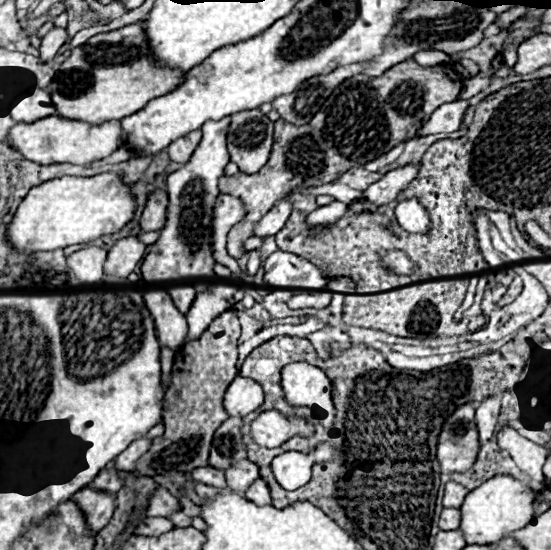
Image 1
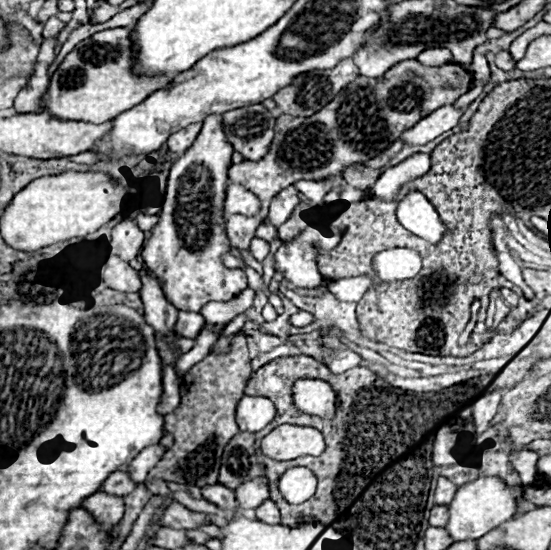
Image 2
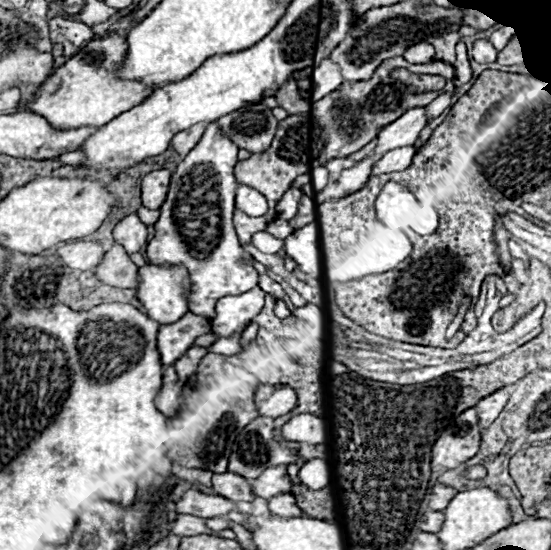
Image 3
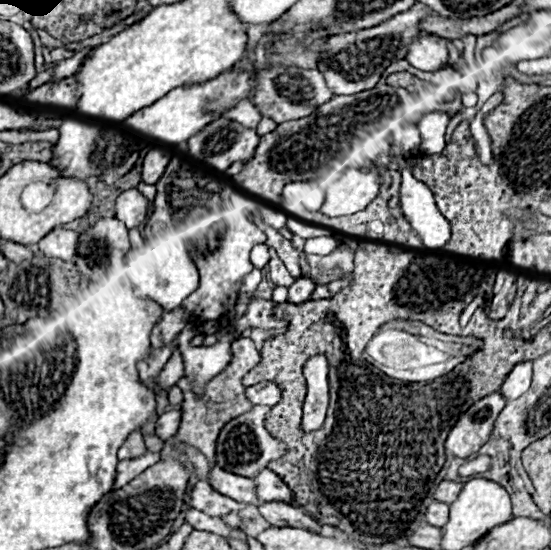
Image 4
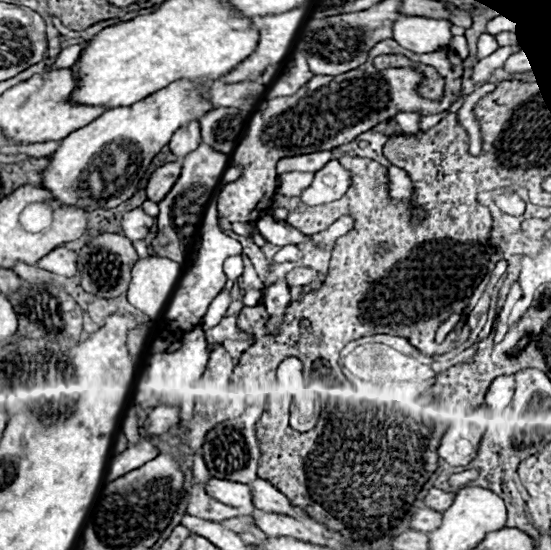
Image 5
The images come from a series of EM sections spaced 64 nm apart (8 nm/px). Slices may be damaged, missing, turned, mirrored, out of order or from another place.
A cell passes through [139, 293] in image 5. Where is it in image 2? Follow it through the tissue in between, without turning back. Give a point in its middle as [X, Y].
[162, 316]

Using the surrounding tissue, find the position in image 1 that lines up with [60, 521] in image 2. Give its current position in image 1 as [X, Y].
[58, 516]

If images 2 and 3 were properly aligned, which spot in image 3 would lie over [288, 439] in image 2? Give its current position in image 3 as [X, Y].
[307, 427]

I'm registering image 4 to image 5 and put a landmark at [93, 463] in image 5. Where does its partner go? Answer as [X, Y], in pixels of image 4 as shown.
[76, 448]

